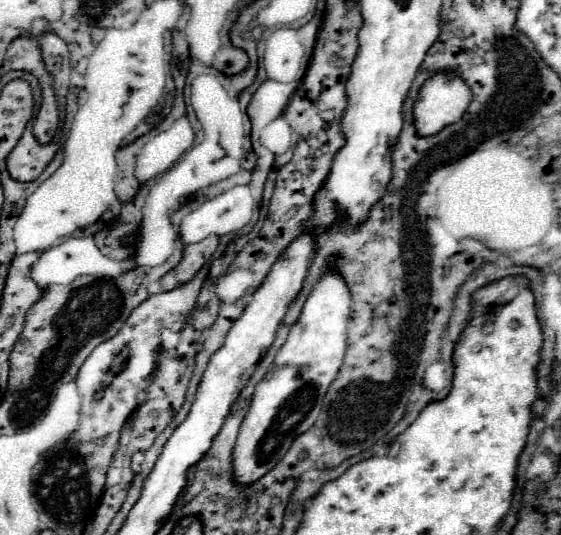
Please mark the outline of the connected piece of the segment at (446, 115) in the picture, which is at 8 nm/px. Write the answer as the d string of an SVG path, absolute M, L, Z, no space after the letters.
M444 69L434 73L432 77L428 77L424 81L424 85L420 87L418 99L414 103L412 115L414 115L414 127L416 127L416 135L420 137L428 137L428 135L436 135L440 133L444 127L458 123L462 119L462 115L466 113L468 105L472 101L472 91L466 85L466 81L454 73L452 69Z

